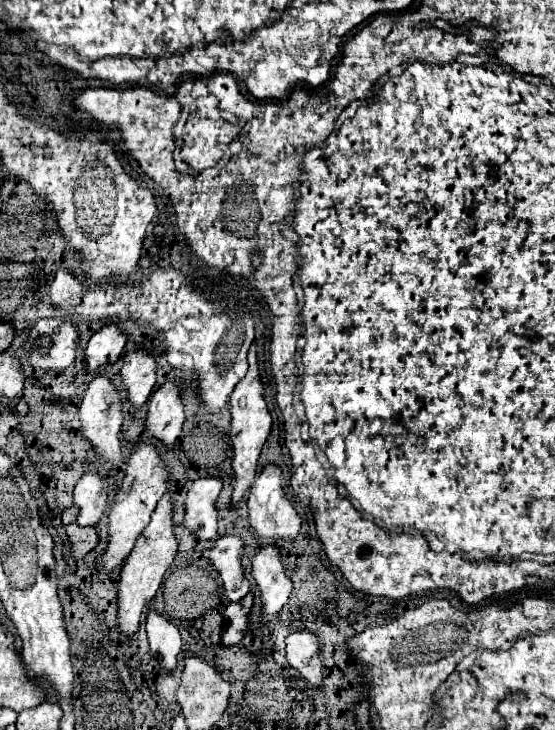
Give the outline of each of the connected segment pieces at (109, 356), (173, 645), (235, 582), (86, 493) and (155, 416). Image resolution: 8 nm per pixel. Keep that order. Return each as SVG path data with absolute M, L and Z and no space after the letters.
M115 325L97 331L85 347L85 369L89 373L99 373L103 367L113 365L121 357L125 341L127 337Z
M153 609L147 615L147 639L153 657L157 659L159 667L171 673L177 667L177 655L181 653L181 633L179 629L169 623L165 617L155 613Z
M219 537L209 551L209 563L223 579L223 593L229 601L239 601L249 593L249 581L241 569L243 541L239 537Z
M83 475L73 491L73 505L79 509L77 523L81 527L95 527L107 509L107 483L99 475Z
M167 381L149 397L145 433L153 439L159 439L165 449L171 449L181 433L183 421L185 411L179 401L179 383Z

